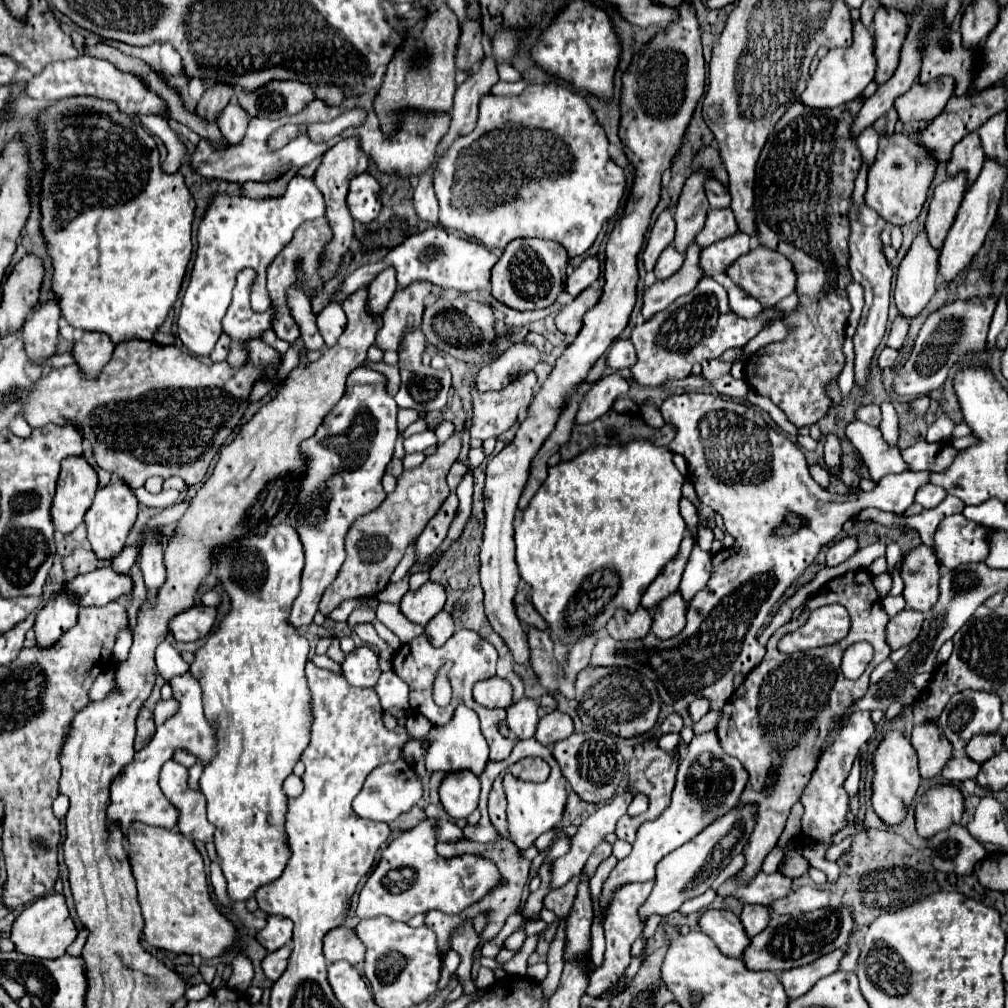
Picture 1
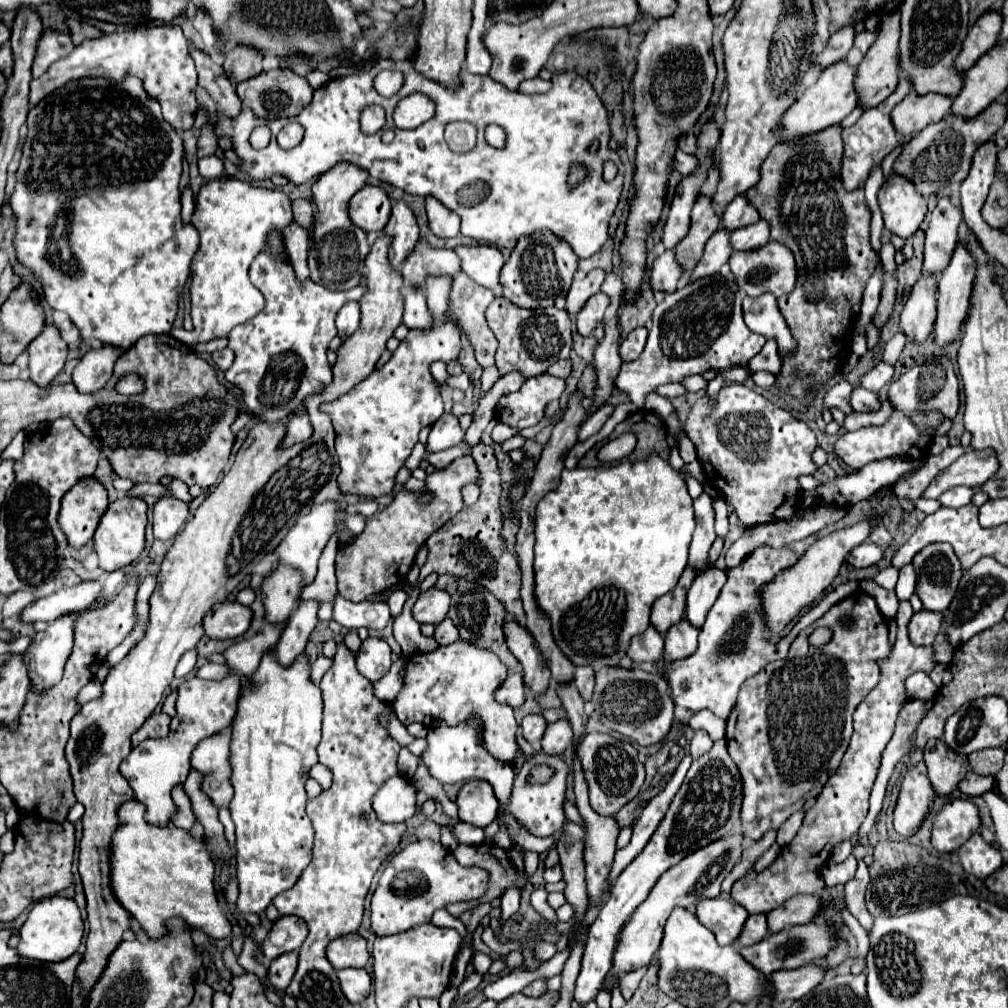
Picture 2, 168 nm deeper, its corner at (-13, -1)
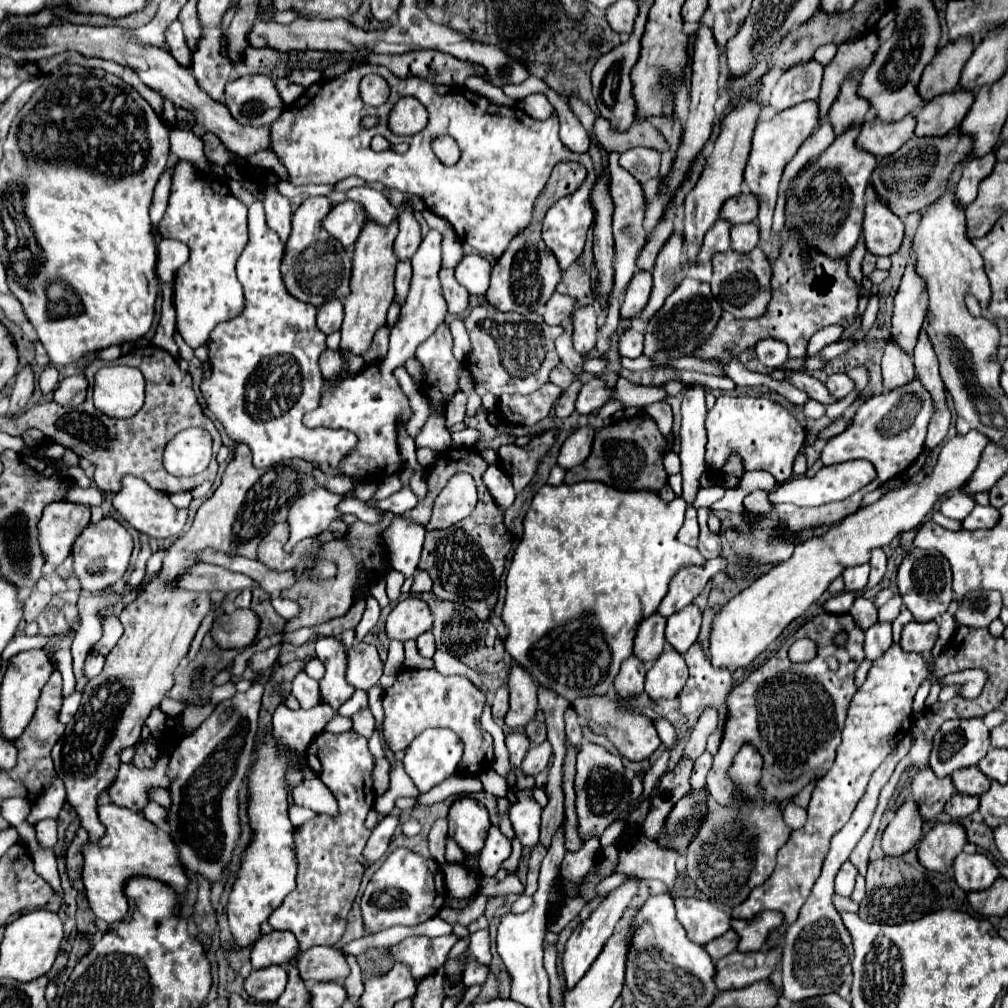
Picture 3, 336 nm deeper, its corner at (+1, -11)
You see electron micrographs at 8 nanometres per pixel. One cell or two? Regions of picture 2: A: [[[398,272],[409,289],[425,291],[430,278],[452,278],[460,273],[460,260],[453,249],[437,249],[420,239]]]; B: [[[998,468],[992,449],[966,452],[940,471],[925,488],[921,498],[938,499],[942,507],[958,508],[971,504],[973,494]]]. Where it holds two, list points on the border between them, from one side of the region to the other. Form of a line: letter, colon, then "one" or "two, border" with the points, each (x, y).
A: one
B: two, border (974, 490), (964, 485), (951, 486), (938, 498)

